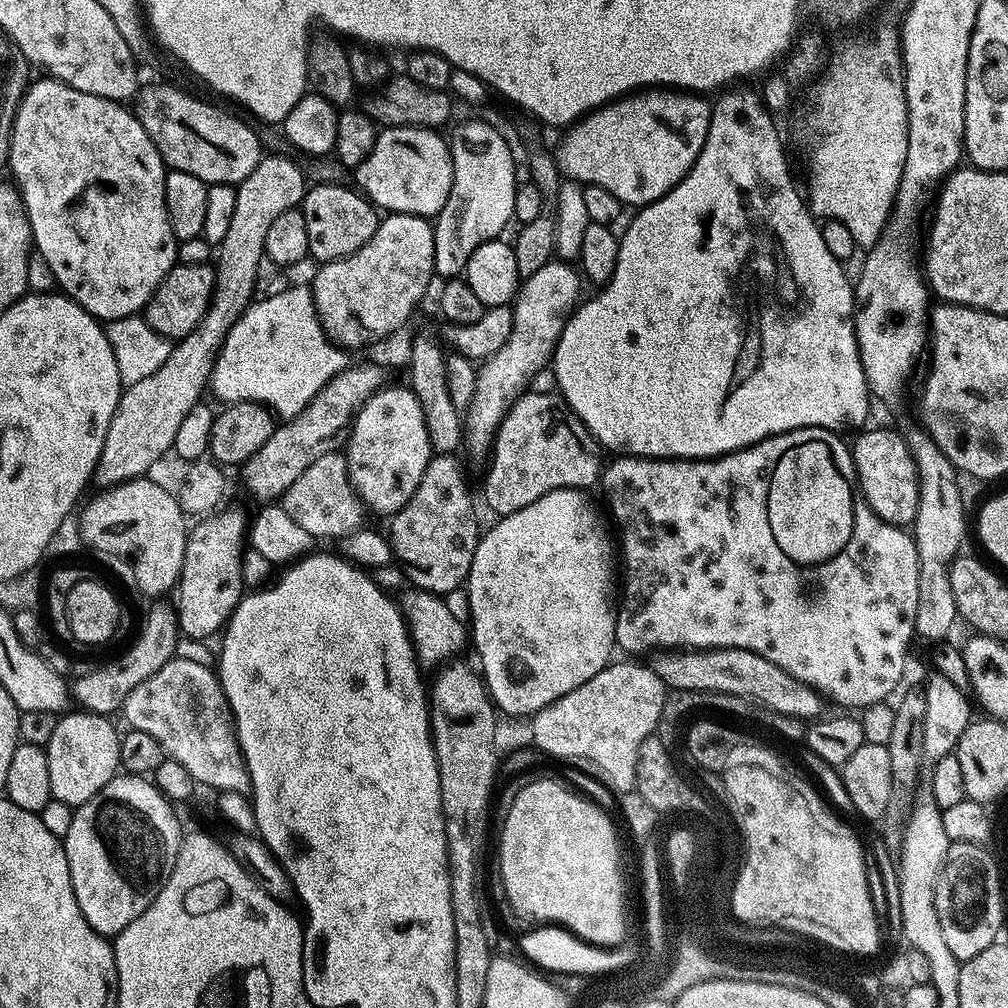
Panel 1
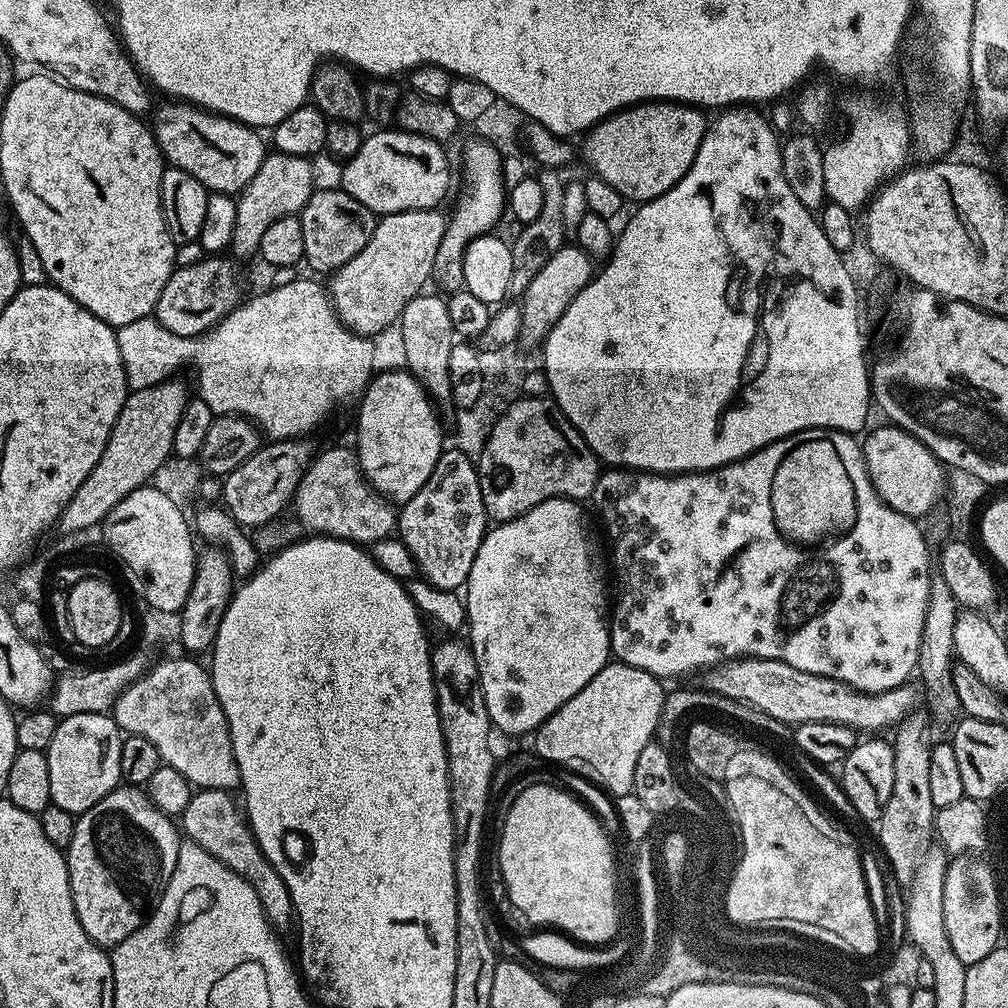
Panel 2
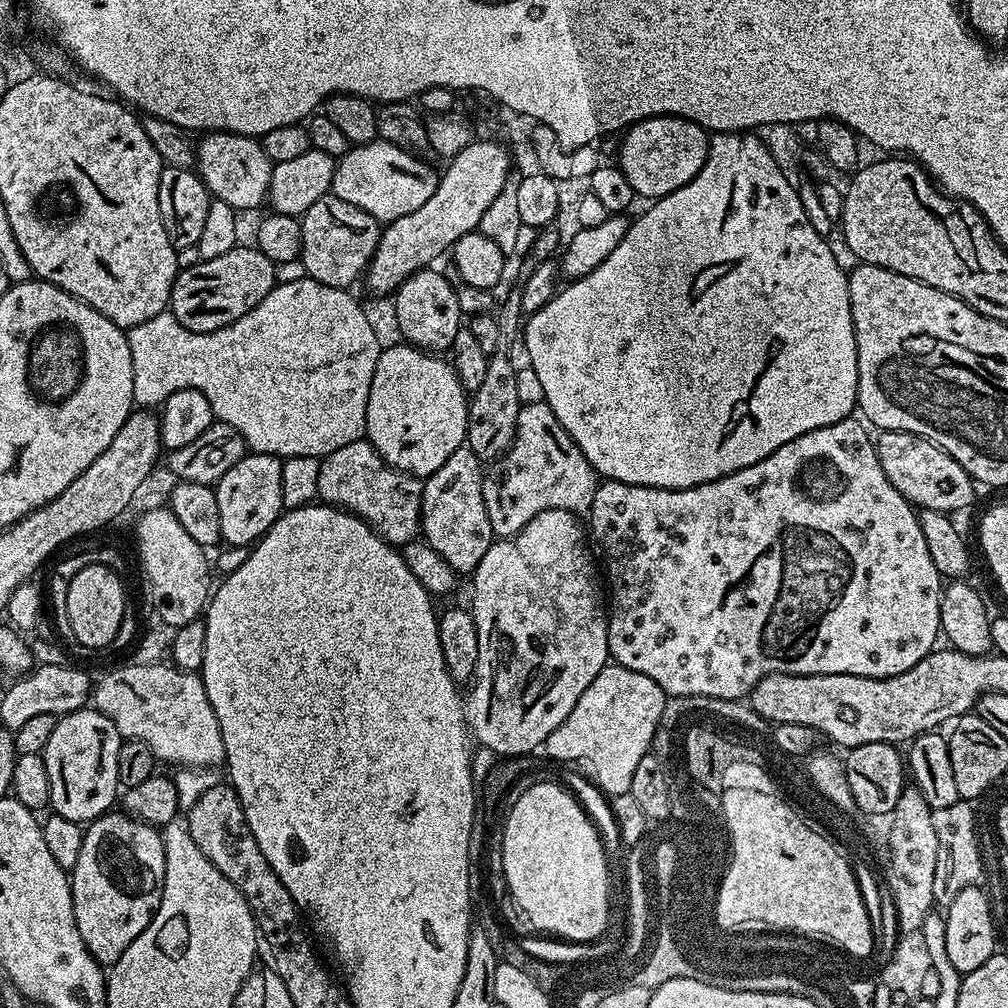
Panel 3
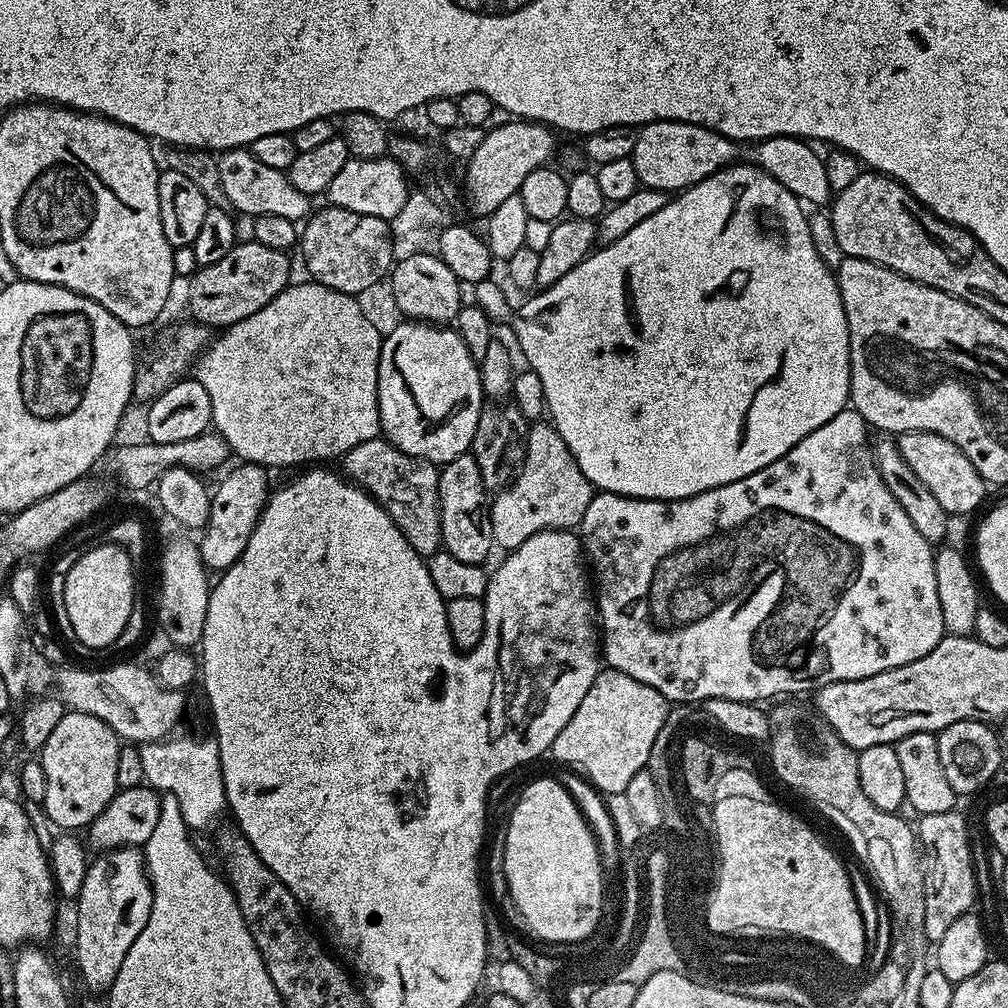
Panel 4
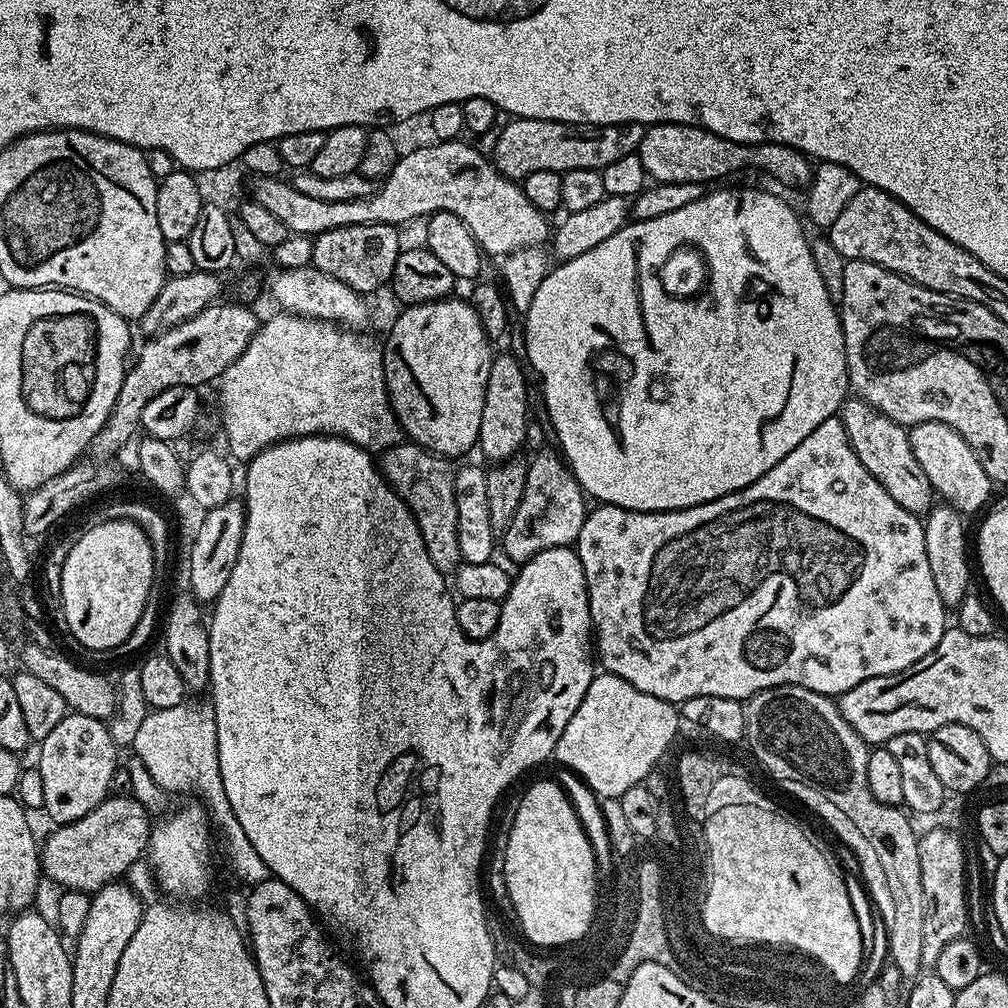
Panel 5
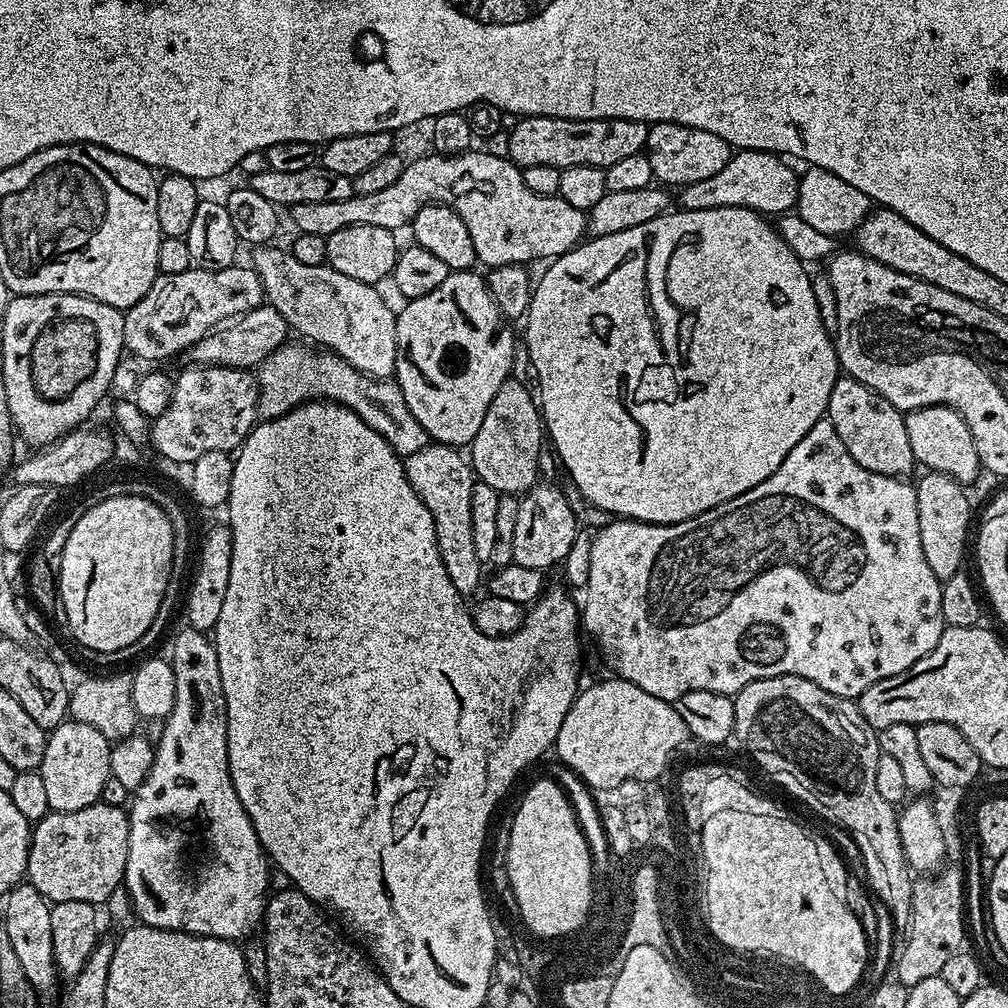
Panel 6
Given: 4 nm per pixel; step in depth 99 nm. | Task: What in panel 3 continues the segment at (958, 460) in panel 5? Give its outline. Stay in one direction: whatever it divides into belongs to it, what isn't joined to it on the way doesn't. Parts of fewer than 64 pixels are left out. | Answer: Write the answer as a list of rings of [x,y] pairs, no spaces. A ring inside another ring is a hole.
[[[880,432],[875,437],[878,462],[886,478],[917,509],[938,510],[949,514],[955,508],[964,508],[972,500],[974,481],[970,473],[962,470],[950,454],[946,454],[934,442],[909,432]]]

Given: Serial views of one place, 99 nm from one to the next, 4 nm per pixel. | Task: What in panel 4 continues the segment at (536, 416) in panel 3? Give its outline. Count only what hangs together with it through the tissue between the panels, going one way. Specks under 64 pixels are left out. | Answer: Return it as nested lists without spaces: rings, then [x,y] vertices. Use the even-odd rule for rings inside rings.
[[[536,422],[527,429],[522,444],[522,463],[507,487],[497,491],[490,500],[492,543],[497,549],[511,550],[522,546],[526,538],[551,528],[575,529],[590,506],[594,489],[582,474],[570,446],[551,423]]]

